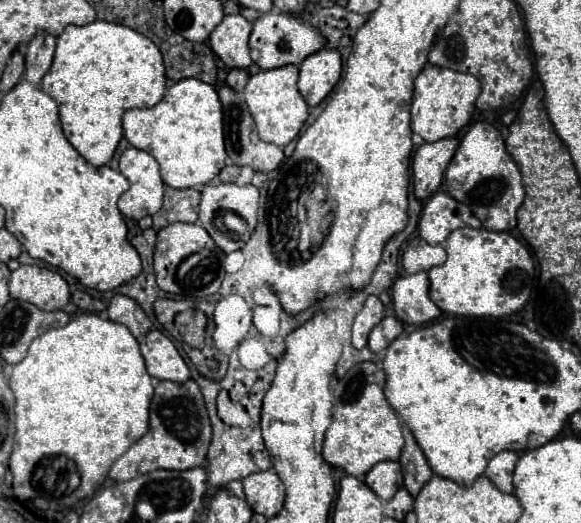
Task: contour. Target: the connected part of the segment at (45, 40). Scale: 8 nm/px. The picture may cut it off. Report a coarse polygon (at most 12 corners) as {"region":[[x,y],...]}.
{"region":[[38,31],[24,45],[24,79],[40,83],[52,65],[56,37]]}

